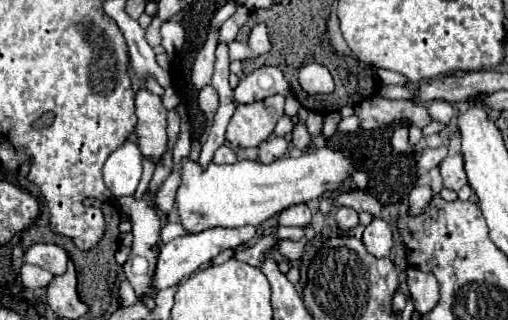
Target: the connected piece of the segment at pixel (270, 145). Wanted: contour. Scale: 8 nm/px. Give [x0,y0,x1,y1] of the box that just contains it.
[257,136,289,164]

